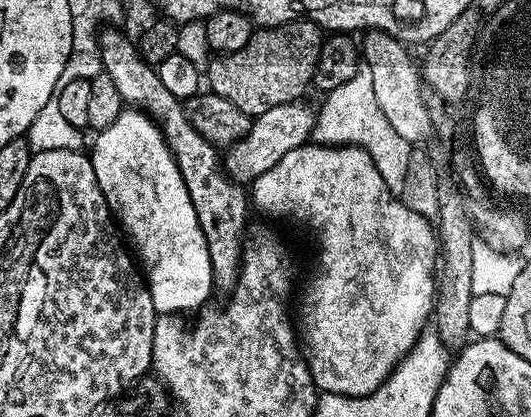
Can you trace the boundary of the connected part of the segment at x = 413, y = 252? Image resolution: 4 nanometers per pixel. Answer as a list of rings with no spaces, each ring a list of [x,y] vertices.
[[[305,144],[300,147],[294,148],[293,151],[287,152],[286,156],[283,156],[282,160],[278,161],[278,164],[274,164],[272,168],[263,172],[260,176],[254,179],[250,183],[250,198],[254,203],[255,209],[256,206],[261,210],[264,214],[273,214],[276,218],[293,218],[296,222],[305,222],[306,225],[309,226],[310,229],[316,233],[316,242],[320,245],[320,263],[316,266],[316,275],[313,276],[312,279],[308,282],[308,287],[304,290],[304,299],[300,302],[300,311],[295,311],[294,314],[294,326],[298,331],[298,342],[302,347],[302,353],[304,359],[306,360],[306,364],[310,368],[310,376],[314,380],[314,384],[316,385],[317,391],[327,392],[330,394],[343,394],[345,398],[361,398],[362,396],[366,396],[367,394],[373,394],[375,390],[379,388],[381,384],[389,376],[392,375],[392,370],[394,367],[403,360],[407,354],[410,352],[410,348],[412,345],[420,339],[420,335],[425,333],[426,326],[424,326],[424,321],[429,321],[430,315],[434,310],[434,303],[436,300],[436,275],[438,273],[438,234],[434,229],[433,223],[432,226],[427,217],[425,215],[419,214],[418,212],[414,212],[409,206],[407,206],[404,201],[402,201],[397,195],[393,194],[392,191],[386,188],[386,184],[382,180],[382,176],[378,172],[378,168],[374,164],[374,160],[370,157],[368,153],[360,146],[318,146],[315,144]]]

